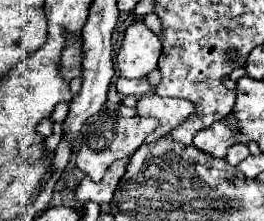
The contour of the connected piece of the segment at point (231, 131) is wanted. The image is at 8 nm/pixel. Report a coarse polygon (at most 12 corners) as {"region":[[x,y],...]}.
{"region":[[230,112],[200,130],[192,144],[224,158],[236,144],[238,120]]}

